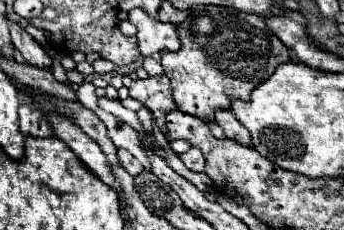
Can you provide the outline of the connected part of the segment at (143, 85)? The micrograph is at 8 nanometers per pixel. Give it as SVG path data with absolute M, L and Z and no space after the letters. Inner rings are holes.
M162 75L162 77L148 77L134 81L130 87L130 97L140 101L146 109L150 109L160 129L164 131L164 115L176 109L168 77Z

